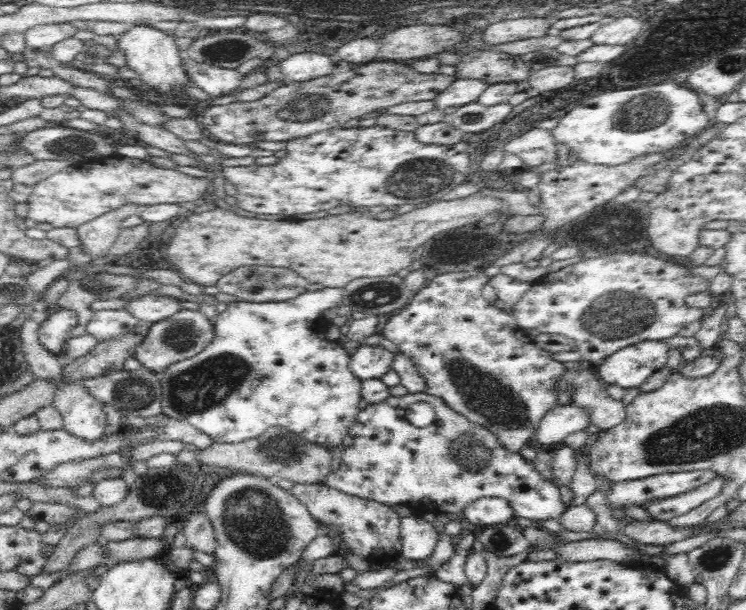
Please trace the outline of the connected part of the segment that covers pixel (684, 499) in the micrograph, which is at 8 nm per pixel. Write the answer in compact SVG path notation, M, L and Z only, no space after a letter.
M718 475L690 492L673 496L672 498L654 500L654 502L642 507L652 515L654 520L668 522L671 518L690 512L693 508L718 496L722 492L724 480L726 480L726 477Z

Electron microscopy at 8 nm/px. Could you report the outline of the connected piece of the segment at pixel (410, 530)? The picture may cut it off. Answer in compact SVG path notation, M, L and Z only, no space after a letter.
M420 513L399 517L399 519L401 555L411 561L430 557L439 536L433 524L426 522Z

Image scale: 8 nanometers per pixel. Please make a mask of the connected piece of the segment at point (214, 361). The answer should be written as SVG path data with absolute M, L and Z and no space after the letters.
M324 287L320 290L306 291L296 298L286 300L286 302L236 302L230 304L226 312L221 312L215 321L214 338L210 344L202 350L200 354L196 354L194 358L186 358L184 361L174 362L168 369L161 373L155 373L155 378L161 384L162 413L166 416L176 419L177 421L186 421L194 426L202 434L212 438L216 443L238 443L250 440L260 436L265 430L271 426L281 426L289 431L303 437L308 442L314 442L318 446L324 446L331 450L336 446L342 445L342 440L346 438L348 430L354 426L354 420L361 411L358 408L358 402L361 399L361 380L356 378L349 367L350 356L343 350L342 346L334 341L327 341L323 336L327 320L322 315L323 310L330 310L333 306L340 307L343 305L343 289Z

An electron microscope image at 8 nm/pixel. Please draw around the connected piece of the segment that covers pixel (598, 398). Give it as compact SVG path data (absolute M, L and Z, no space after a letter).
M588 367L566 370L555 382L555 397L560 406L573 404L585 408L589 424L597 426L599 431L618 426L626 416L622 401L612 399L602 380Z

